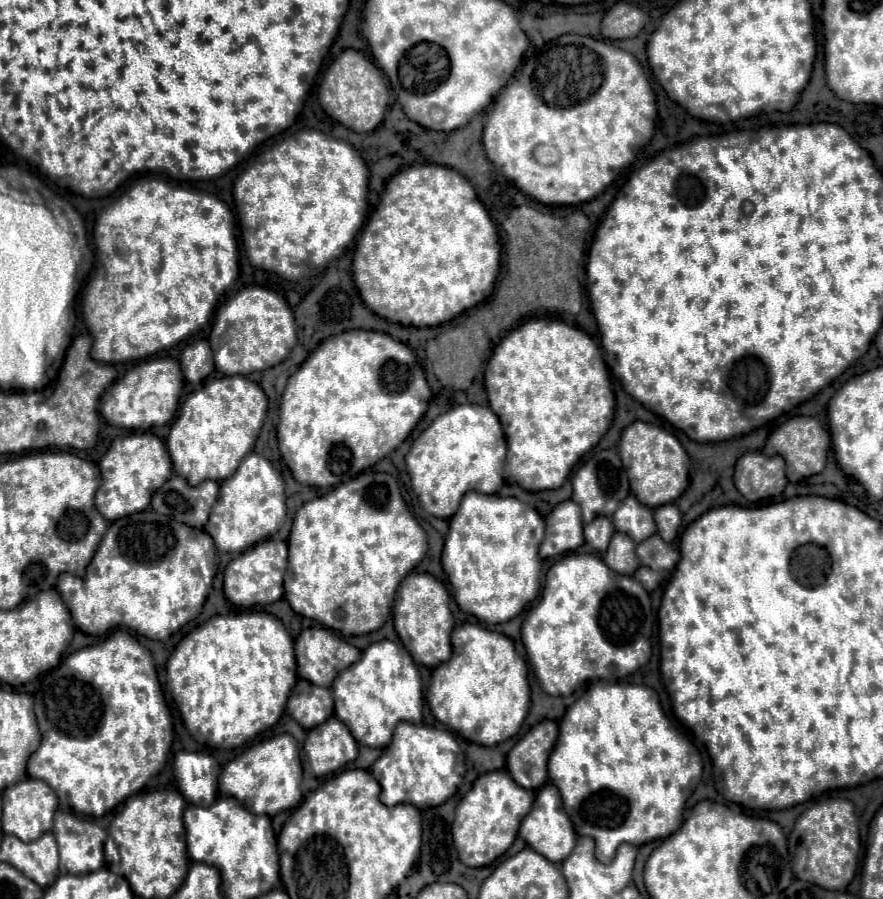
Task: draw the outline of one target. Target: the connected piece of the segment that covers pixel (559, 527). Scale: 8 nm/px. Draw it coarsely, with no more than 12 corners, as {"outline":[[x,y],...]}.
{"outline":[[557,504],[545,518],[541,558],[583,544],[581,508]]}

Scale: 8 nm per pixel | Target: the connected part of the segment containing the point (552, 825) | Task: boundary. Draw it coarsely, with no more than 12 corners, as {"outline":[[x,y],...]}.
{"outline":[[553,784],[537,792],[521,836],[551,862],[571,854],[577,834]]}

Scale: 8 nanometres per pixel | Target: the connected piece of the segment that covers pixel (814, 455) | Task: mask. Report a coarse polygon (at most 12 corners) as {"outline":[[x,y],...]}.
{"outline":[[795,416],[769,436],[763,454],[783,456],[787,480],[819,474],[831,446],[811,416]]}

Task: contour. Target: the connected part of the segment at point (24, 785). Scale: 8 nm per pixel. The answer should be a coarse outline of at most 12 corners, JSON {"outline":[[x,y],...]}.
{"outline":[[27,778],[3,792],[3,832],[37,840],[57,794]]}

